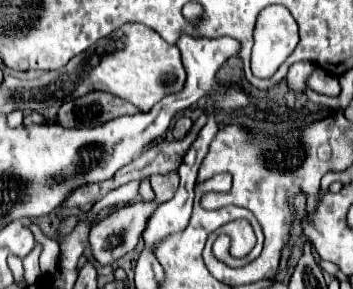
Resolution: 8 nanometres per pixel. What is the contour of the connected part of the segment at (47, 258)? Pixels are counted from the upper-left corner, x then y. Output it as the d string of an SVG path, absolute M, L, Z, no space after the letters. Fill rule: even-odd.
M28 223L28 227L34 231L36 241L44 247L44 249L42 249L42 255L40 255L40 271L42 271L42 273L52 273L52 269L56 269L56 253L58 253L56 241L50 241L46 235L42 235L36 225L30 225L30 223Z

